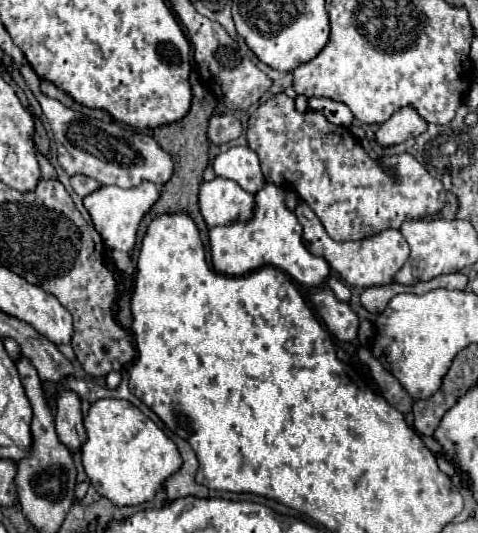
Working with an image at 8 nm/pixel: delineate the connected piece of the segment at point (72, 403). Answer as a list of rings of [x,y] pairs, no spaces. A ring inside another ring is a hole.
[[[64,389],[60,393],[54,395],[56,401],[56,413],[54,413],[54,421],[56,421],[56,433],[60,437],[60,441],[70,449],[70,451],[78,451],[80,445],[84,443],[84,425],[82,425],[82,411],[80,411],[80,397],[70,391]]]

